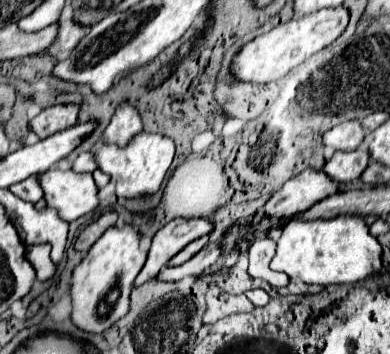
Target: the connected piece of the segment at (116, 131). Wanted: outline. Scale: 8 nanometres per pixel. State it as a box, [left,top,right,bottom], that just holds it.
[102,102,142,146]

